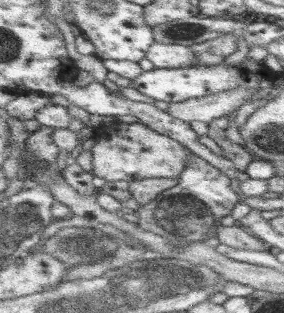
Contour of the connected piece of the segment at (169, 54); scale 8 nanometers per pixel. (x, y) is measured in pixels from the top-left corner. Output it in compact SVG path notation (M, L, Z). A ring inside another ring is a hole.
M153 44L148 48L145 58L154 65L154 69L178 69L190 66L202 66L195 62L195 55L188 47L180 44Z

